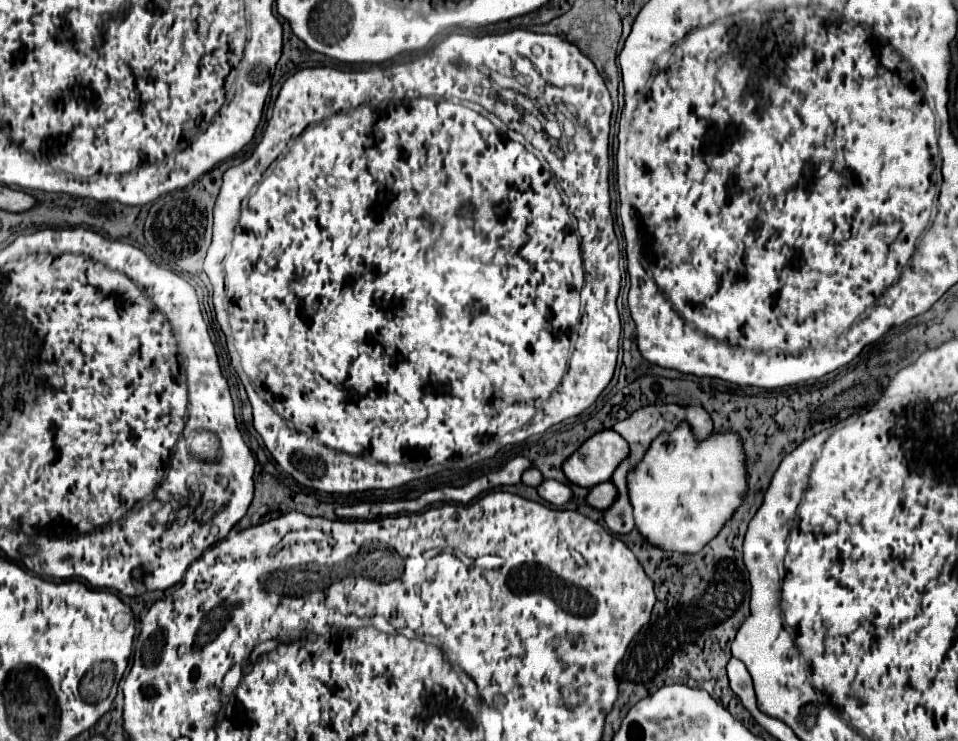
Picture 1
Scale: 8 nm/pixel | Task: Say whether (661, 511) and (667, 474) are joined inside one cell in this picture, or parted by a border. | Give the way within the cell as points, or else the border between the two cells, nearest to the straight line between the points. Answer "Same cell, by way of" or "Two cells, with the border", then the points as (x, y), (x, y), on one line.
Same cell, by way of (664, 493)

